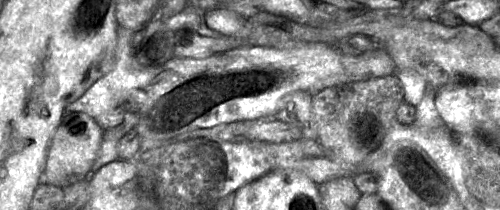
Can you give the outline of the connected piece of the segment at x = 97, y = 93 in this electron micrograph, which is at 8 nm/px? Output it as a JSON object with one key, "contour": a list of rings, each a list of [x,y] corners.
{"contour":[[[119,28],[115,47],[114,68],[100,77],[80,98],[69,103],[66,112],[82,112],[93,118],[104,130],[114,128],[122,123],[126,112],[130,112],[130,103],[120,107],[124,98],[140,88],[145,88],[155,78],[153,69],[135,67],[131,57],[131,41],[136,30]]]}

